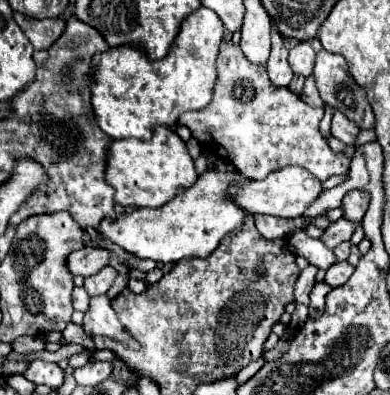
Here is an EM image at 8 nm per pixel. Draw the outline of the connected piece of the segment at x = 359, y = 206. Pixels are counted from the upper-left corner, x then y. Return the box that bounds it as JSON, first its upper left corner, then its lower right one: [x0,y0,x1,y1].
[342,189,370,221]

